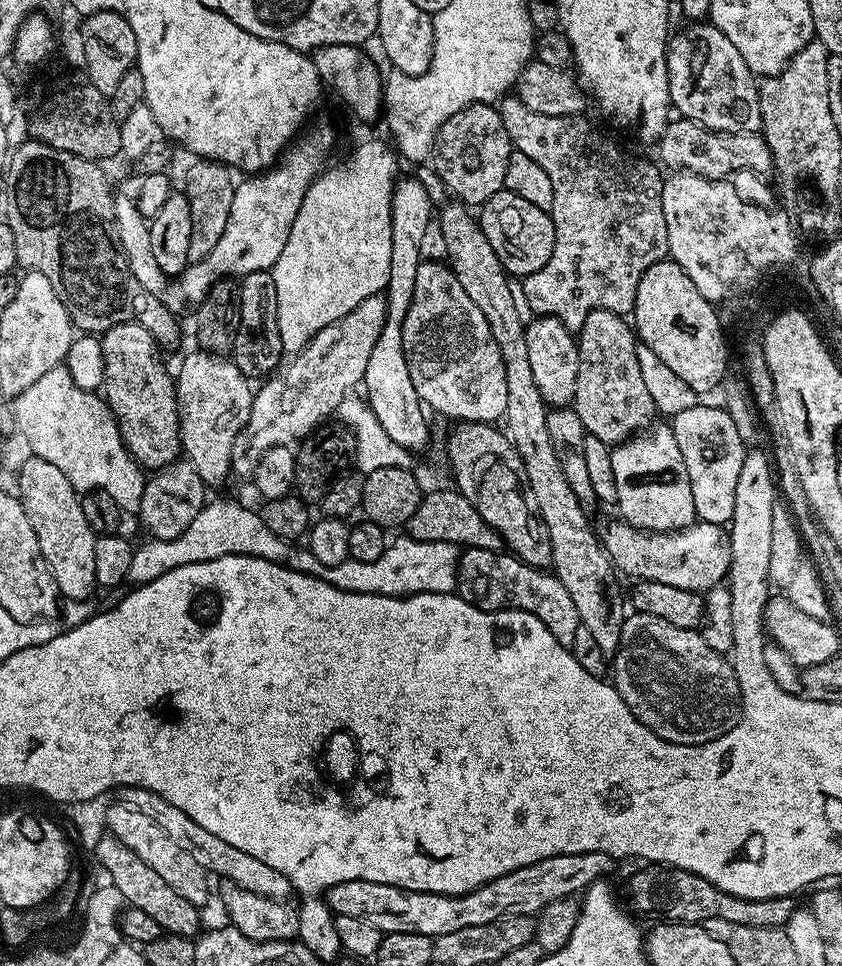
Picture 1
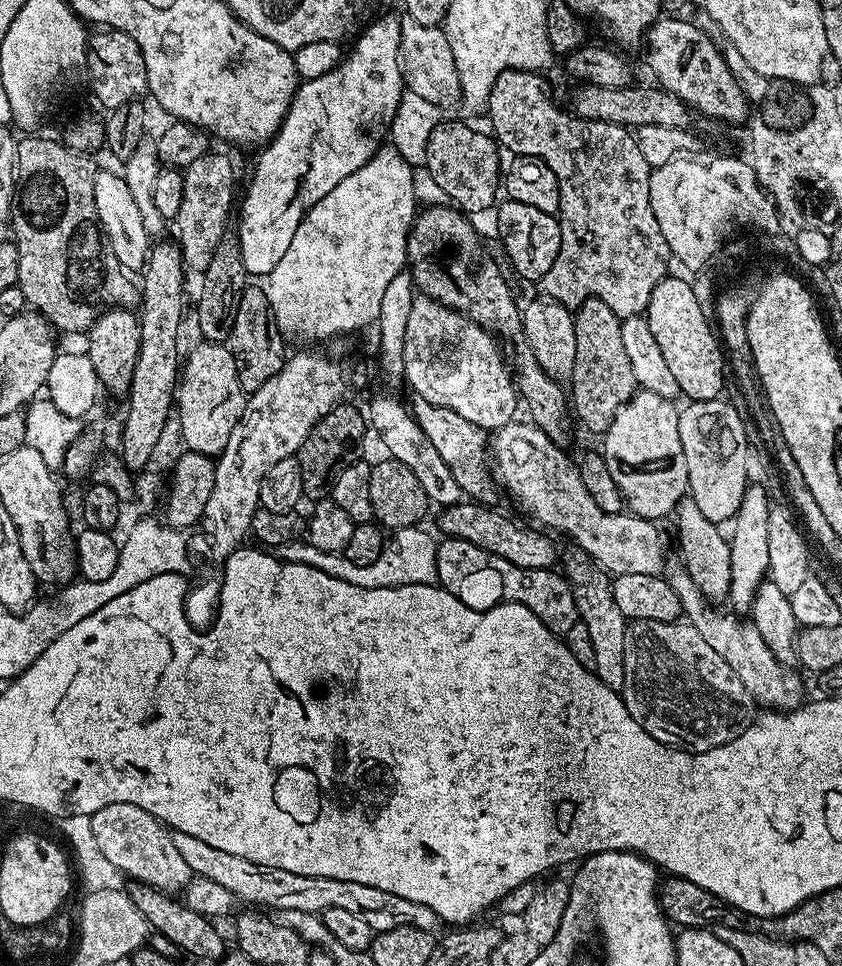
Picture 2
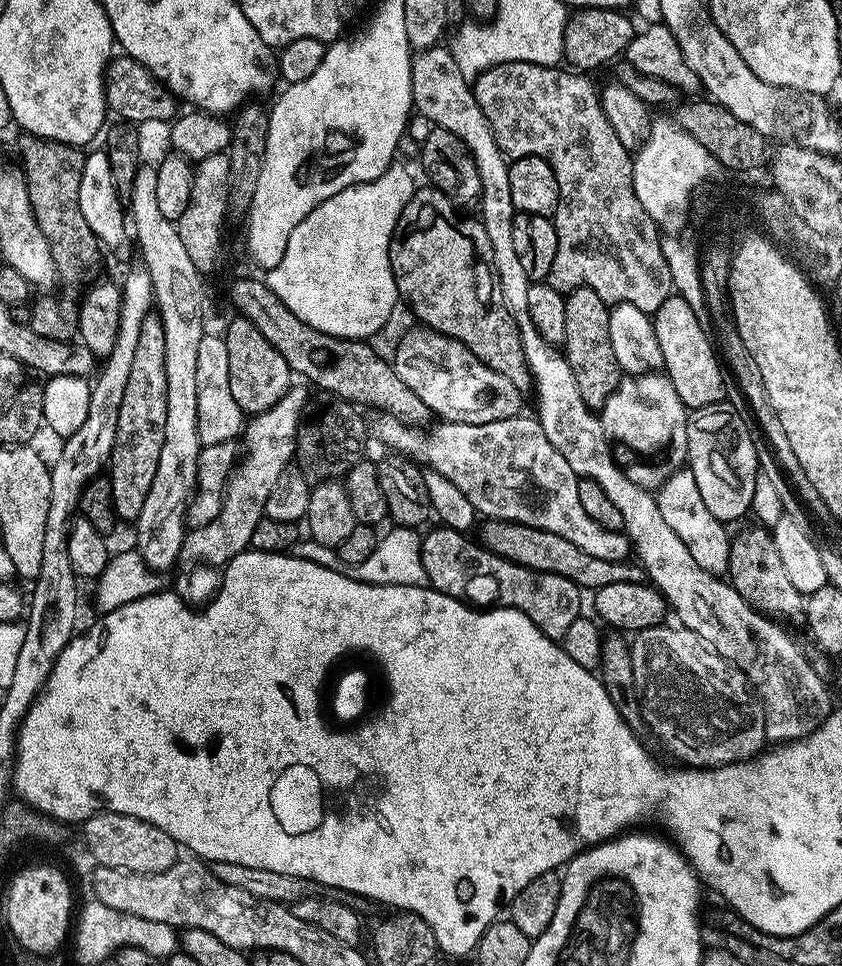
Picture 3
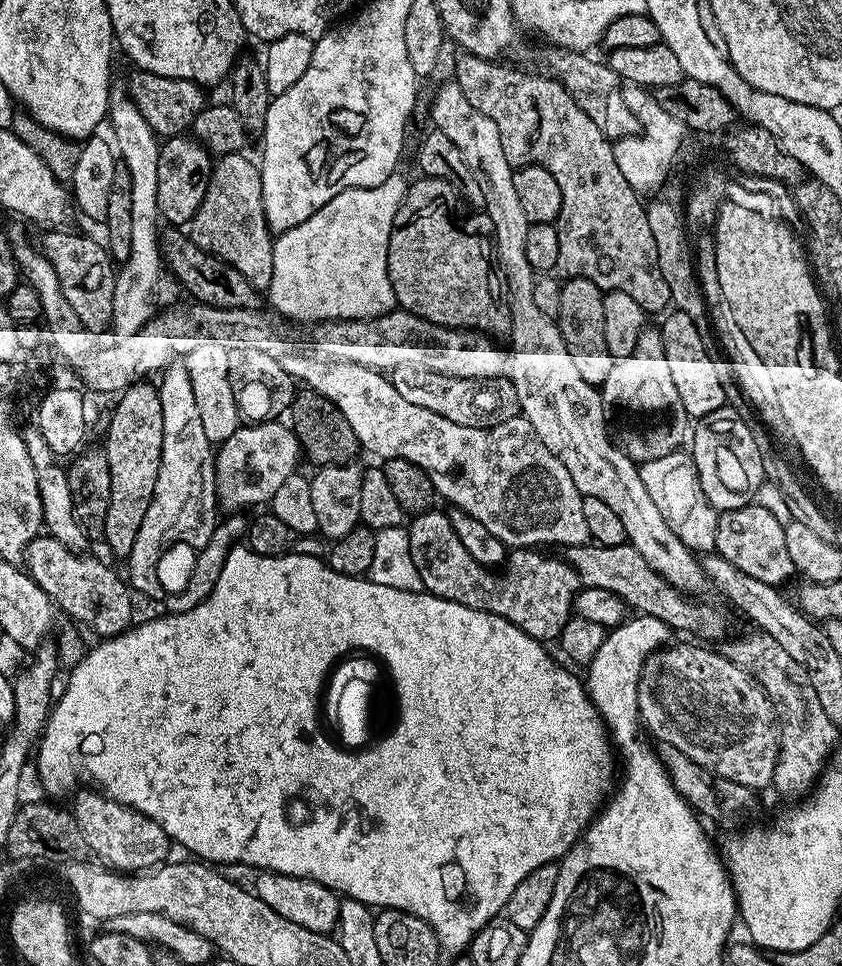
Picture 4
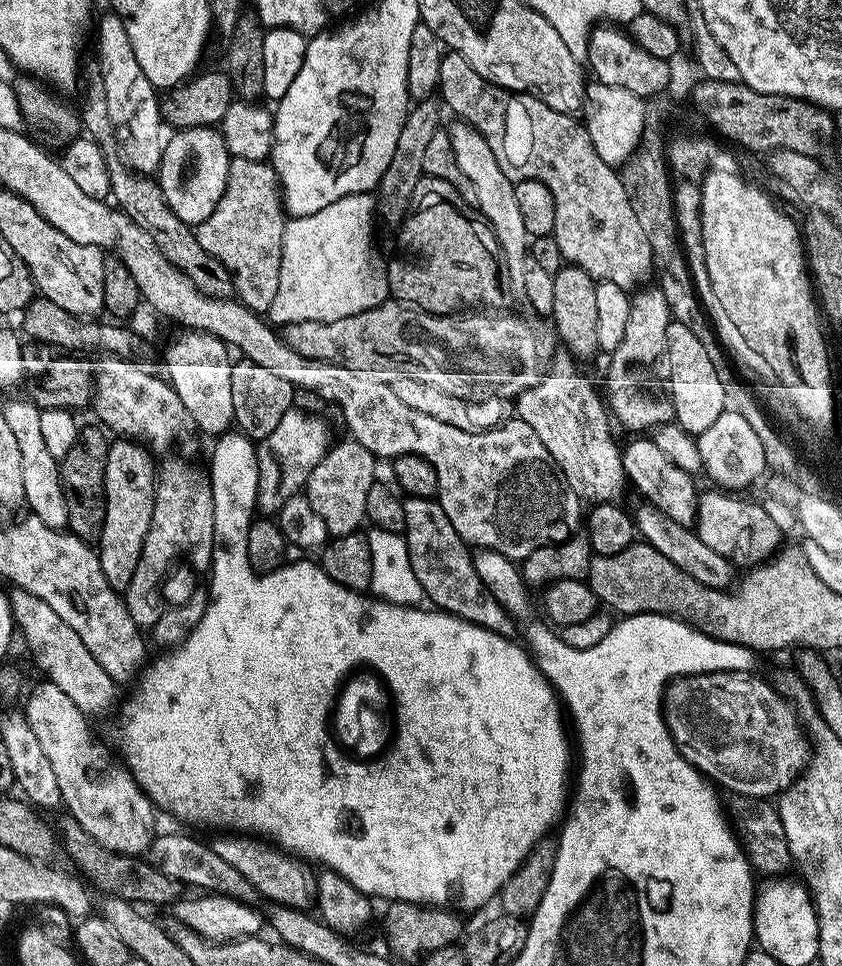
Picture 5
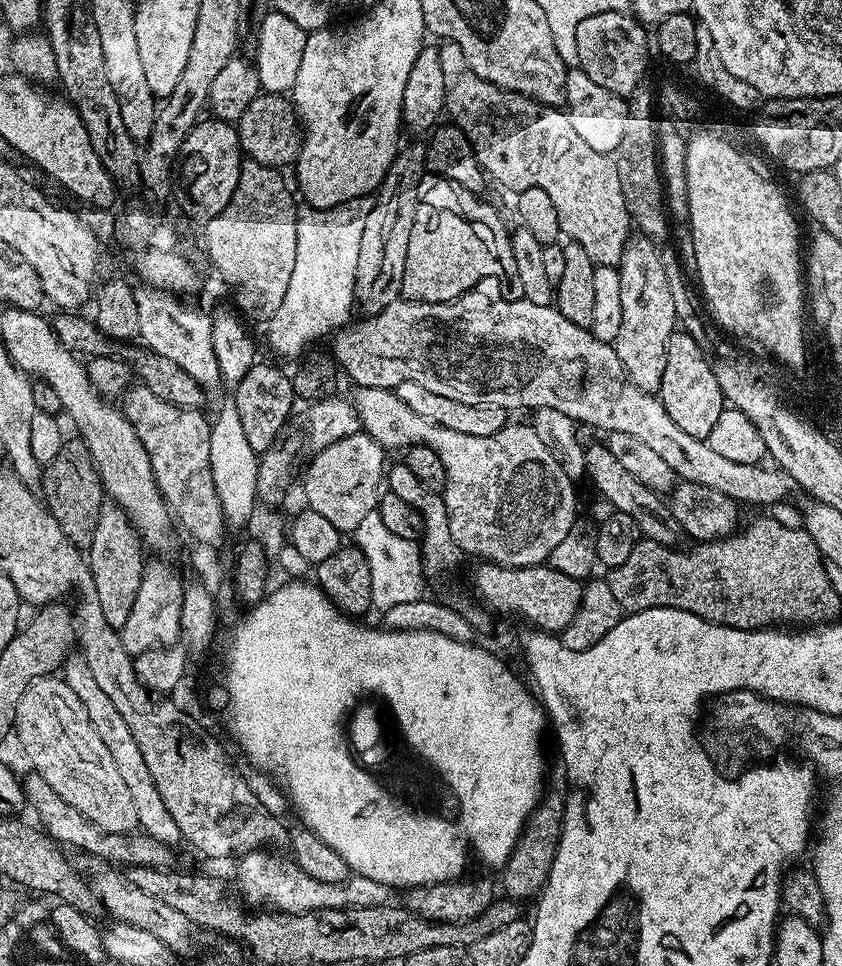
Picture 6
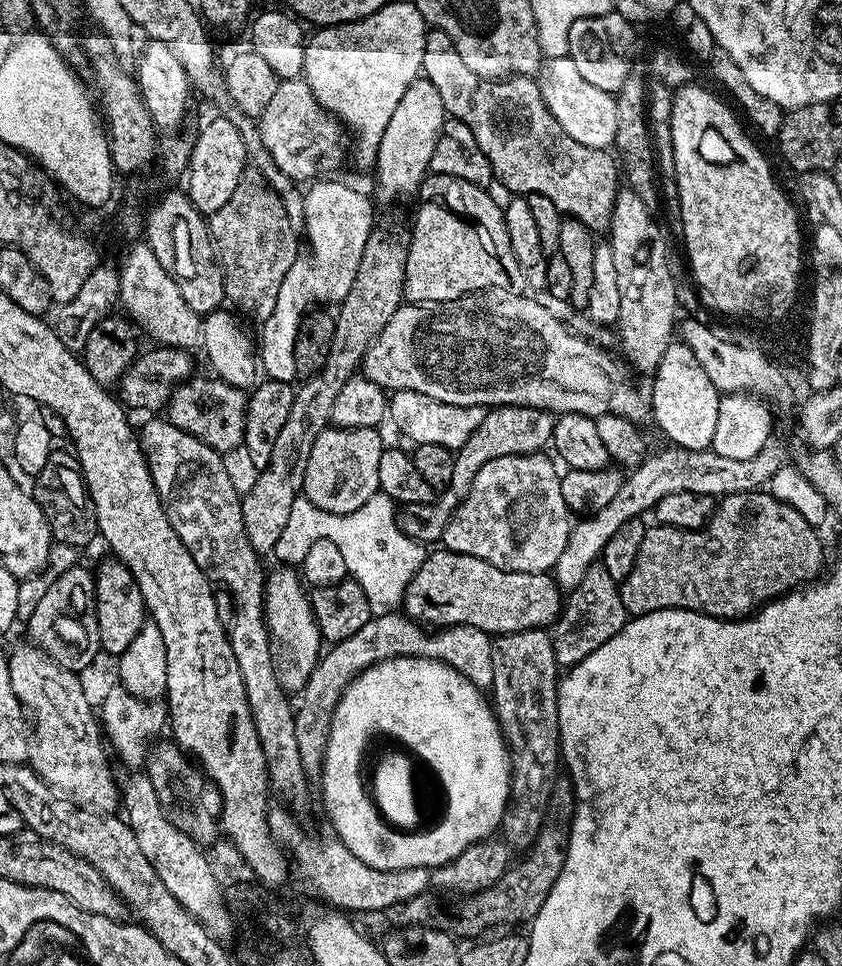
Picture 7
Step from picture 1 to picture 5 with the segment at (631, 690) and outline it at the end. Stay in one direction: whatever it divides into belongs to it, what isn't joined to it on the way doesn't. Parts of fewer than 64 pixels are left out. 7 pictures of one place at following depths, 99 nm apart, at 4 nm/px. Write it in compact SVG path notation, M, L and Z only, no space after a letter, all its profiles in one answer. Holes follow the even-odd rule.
M704 672L700 676L682 676L672 681L664 690L664 721L668 724L670 734L678 746L678 750L690 762L704 773L705 777L711 778L721 789L729 788L729 793L737 796L755 796L757 798L776 798L781 792L785 792L792 785L796 777L808 766L810 759L810 740L802 727L802 721L791 704L775 691L771 683L759 680L752 672Z

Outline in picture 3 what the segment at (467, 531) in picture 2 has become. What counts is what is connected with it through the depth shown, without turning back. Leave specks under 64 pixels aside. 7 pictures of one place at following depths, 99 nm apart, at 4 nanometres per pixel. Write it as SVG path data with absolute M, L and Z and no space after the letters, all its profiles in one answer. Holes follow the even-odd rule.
M485 519L479 525L479 532L479 543L495 556L501 556L502 559L509 560L511 564L527 568L529 572L562 574L562 578L570 578L570 582L574 582L582 590L588 590L588 588L595 590L602 586L610 586L610 582L638 584L645 579L644 569L639 563L628 560L608 562L606 558L593 558L592 555L586 554L586 550L574 546L574 542L566 542L562 534L550 534L550 530L538 530L534 526L522 526L505 520Z

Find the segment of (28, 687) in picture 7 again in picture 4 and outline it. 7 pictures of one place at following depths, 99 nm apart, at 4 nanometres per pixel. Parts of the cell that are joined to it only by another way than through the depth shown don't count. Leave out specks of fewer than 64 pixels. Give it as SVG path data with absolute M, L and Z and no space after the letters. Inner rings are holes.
M99 791L79 792L75 793L76 805L72 804L70 809L97 861L117 872L139 874L169 859L170 841L159 822L117 800L105 798Z

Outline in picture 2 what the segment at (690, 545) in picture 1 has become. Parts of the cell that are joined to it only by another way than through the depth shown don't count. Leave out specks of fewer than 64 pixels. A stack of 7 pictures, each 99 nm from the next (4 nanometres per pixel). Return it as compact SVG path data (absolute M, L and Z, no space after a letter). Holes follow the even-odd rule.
M531 422L508 423L494 432L490 440L490 456L494 461L494 476L499 487L512 495L512 500L524 512L533 516L537 525L545 529L557 528L569 536L571 543L583 549L587 556L600 565L605 572L613 577L622 574L654 574L661 575L665 571L664 555L668 552L668 536L660 529L659 523L643 520L641 516L634 516L627 511L618 514L606 514L606 510L594 503L586 486L582 486L580 469L564 453L565 449L559 444L550 442L541 428Z

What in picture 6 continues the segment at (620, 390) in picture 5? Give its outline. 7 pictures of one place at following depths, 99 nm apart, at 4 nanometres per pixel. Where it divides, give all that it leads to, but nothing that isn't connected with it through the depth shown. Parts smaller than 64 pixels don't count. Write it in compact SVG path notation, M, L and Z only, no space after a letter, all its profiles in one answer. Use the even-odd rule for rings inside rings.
M641 234L629 239L625 246L618 265L622 282L622 327L614 345L629 382L638 386L638 390L653 394L659 393L662 386L667 343L678 328L674 299L664 269L665 257L660 256L660 252L657 245Z

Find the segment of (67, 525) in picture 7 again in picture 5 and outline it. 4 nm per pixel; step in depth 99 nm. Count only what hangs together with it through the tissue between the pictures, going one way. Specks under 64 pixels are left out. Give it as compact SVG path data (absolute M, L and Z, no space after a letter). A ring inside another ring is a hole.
M81 427L74 438L74 446L59 457L60 481L66 494L66 510L68 511L67 531L76 535L89 545L95 545L102 534L102 526L106 518L106 458L108 457L109 437L105 429Z

